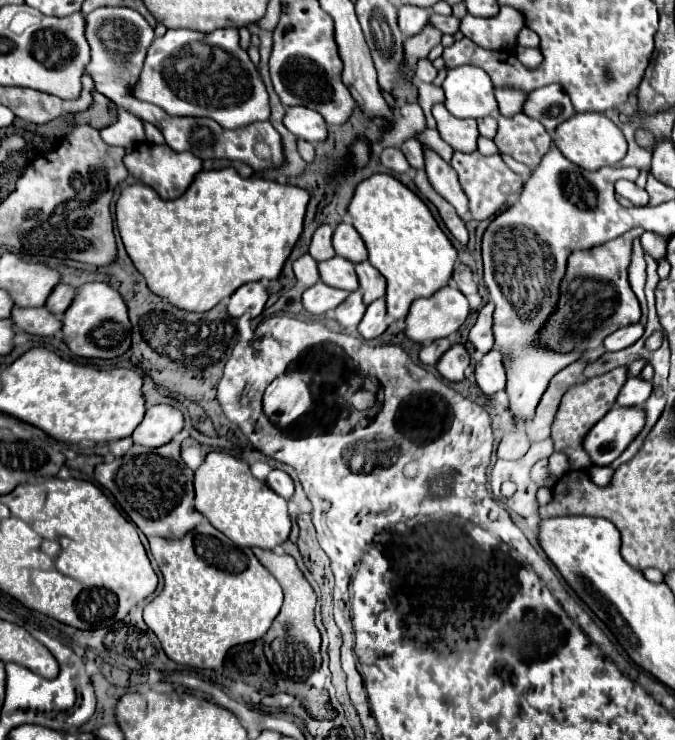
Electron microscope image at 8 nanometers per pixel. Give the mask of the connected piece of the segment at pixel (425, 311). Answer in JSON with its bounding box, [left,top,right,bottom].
[406,285,470,343]

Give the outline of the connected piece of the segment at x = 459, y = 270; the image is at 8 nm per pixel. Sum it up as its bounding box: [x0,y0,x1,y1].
[452,263,478,297]

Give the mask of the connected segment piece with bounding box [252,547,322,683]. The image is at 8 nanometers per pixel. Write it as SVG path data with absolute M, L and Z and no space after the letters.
M254 547L252 549L258 557L258 561L276 577L284 591L284 605L274 619L272 627L264 635L264 655L274 671L276 679L282 681L308 681L308 677L320 669L322 657L320 657L320 631L314 625L314 605L316 605L316 595L302 571L298 569L294 557L290 555L276 555L272 551Z

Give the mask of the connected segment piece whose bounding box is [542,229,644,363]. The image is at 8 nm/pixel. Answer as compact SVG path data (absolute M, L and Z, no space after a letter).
M632 229L628 233L624 233L622 237L608 241L604 245L598 245L594 249L588 251L574 251L568 259L568 271L566 277L560 285L562 295L560 295L560 303L558 303L558 311L550 317L546 329L542 331L542 341L556 349L556 351L582 351L582 359L592 363L596 361L596 357L600 359L606 349L602 345L604 337L614 333L620 327L632 325L640 321L640 305L638 305L638 297L634 295L630 283L628 283L628 265L630 265L630 255L632 255L632 241L636 237L640 237L644 233L644 229Z

